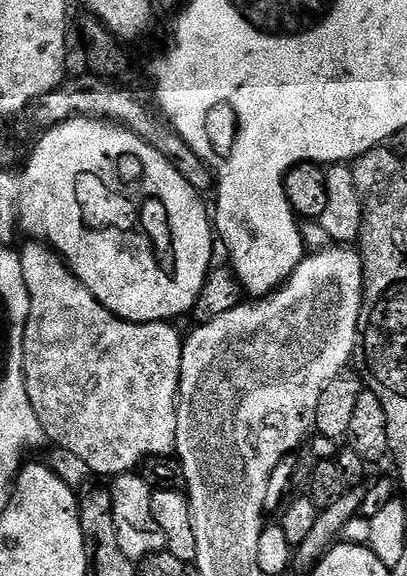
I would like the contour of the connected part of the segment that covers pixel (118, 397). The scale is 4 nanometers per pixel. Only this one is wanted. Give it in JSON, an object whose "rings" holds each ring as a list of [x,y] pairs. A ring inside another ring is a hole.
{"rings":[[[29,240],[25,247],[20,247],[23,264],[23,280],[27,280],[27,292],[31,296],[31,312],[25,325],[25,379],[27,380],[27,396],[31,400],[31,408],[35,408],[35,416],[39,416],[39,424],[43,424],[43,432],[48,441],[53,441],[61,450],[74,454],[76,461],[82,461],[94,475],[127,474],[136,471],[146,458],[169,456],[177,449],[177,396],[181,392],[181,369],[183,368],[183,350],[185,343],[183,334],[176,330],[172,321],[167,322],[128,322],[99,304],[95,296],[91,296],[88,288],[69,271],[64,258],[52,246],[40,241]]]}

